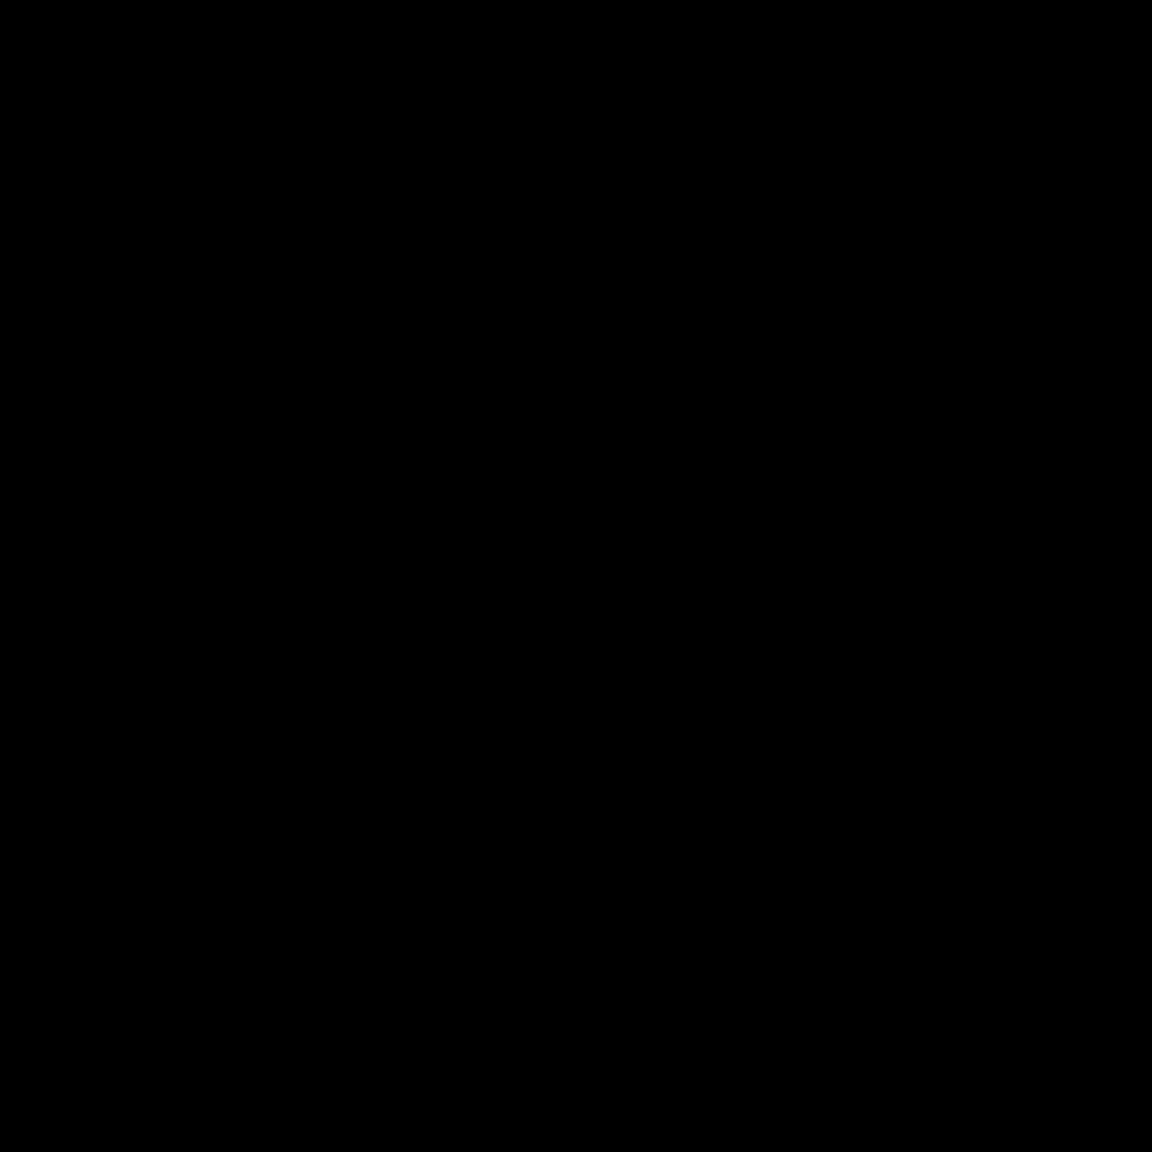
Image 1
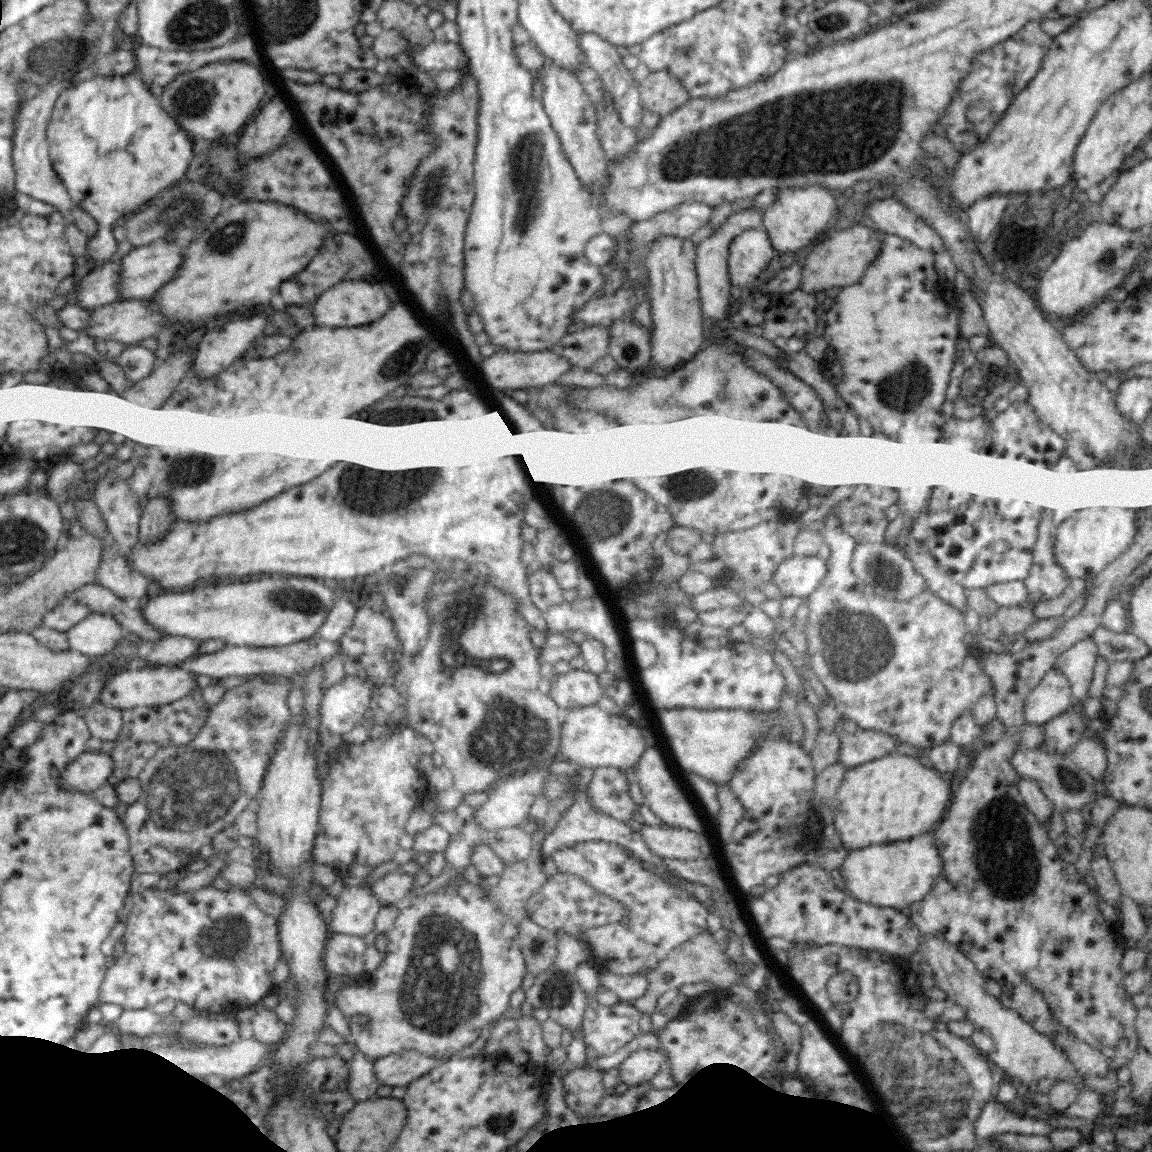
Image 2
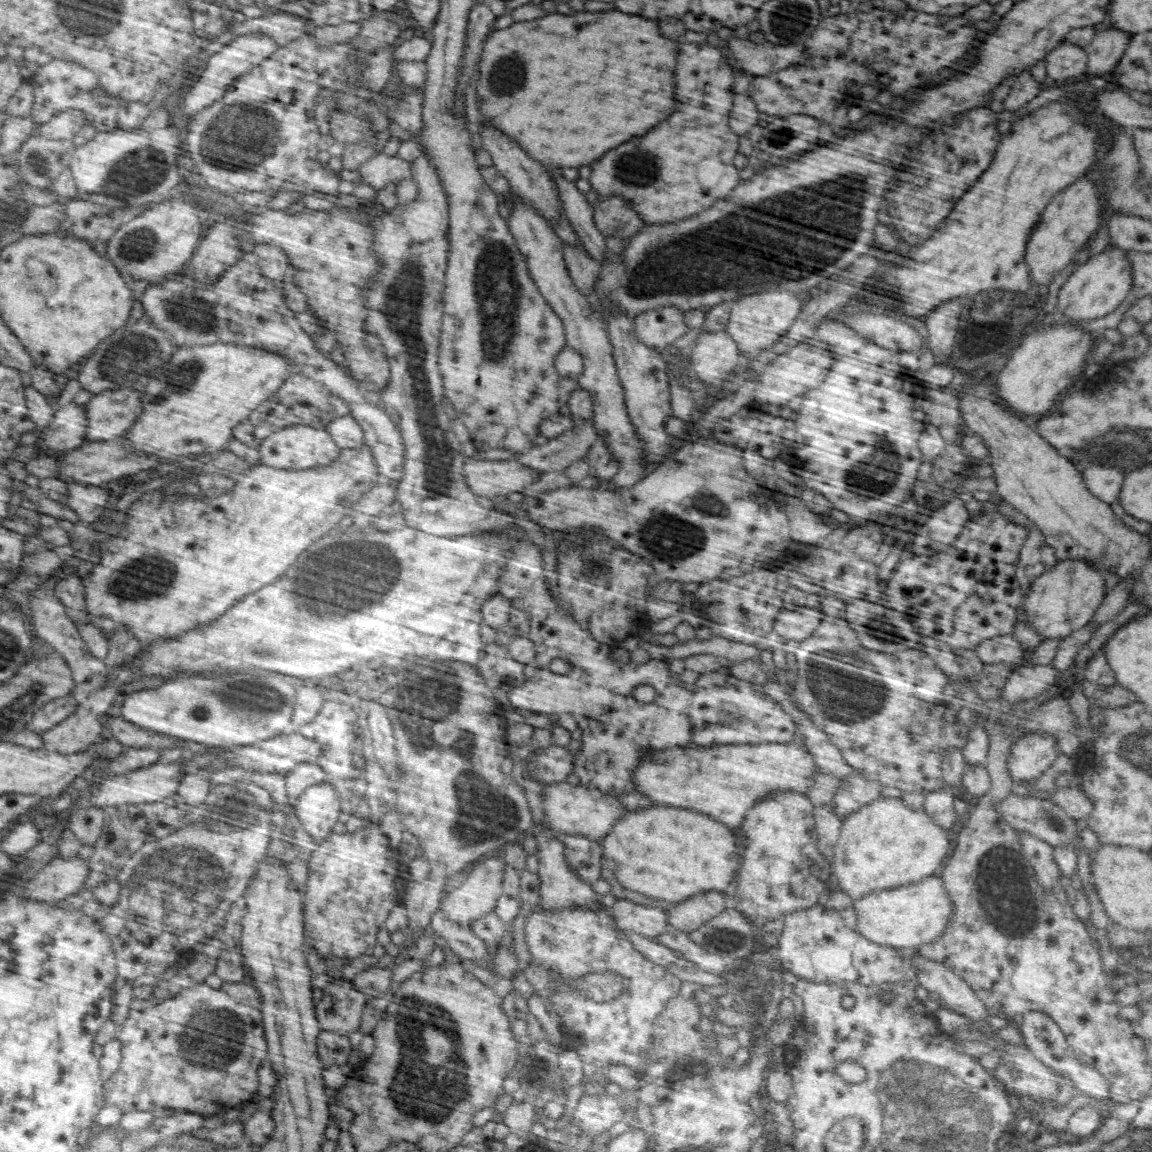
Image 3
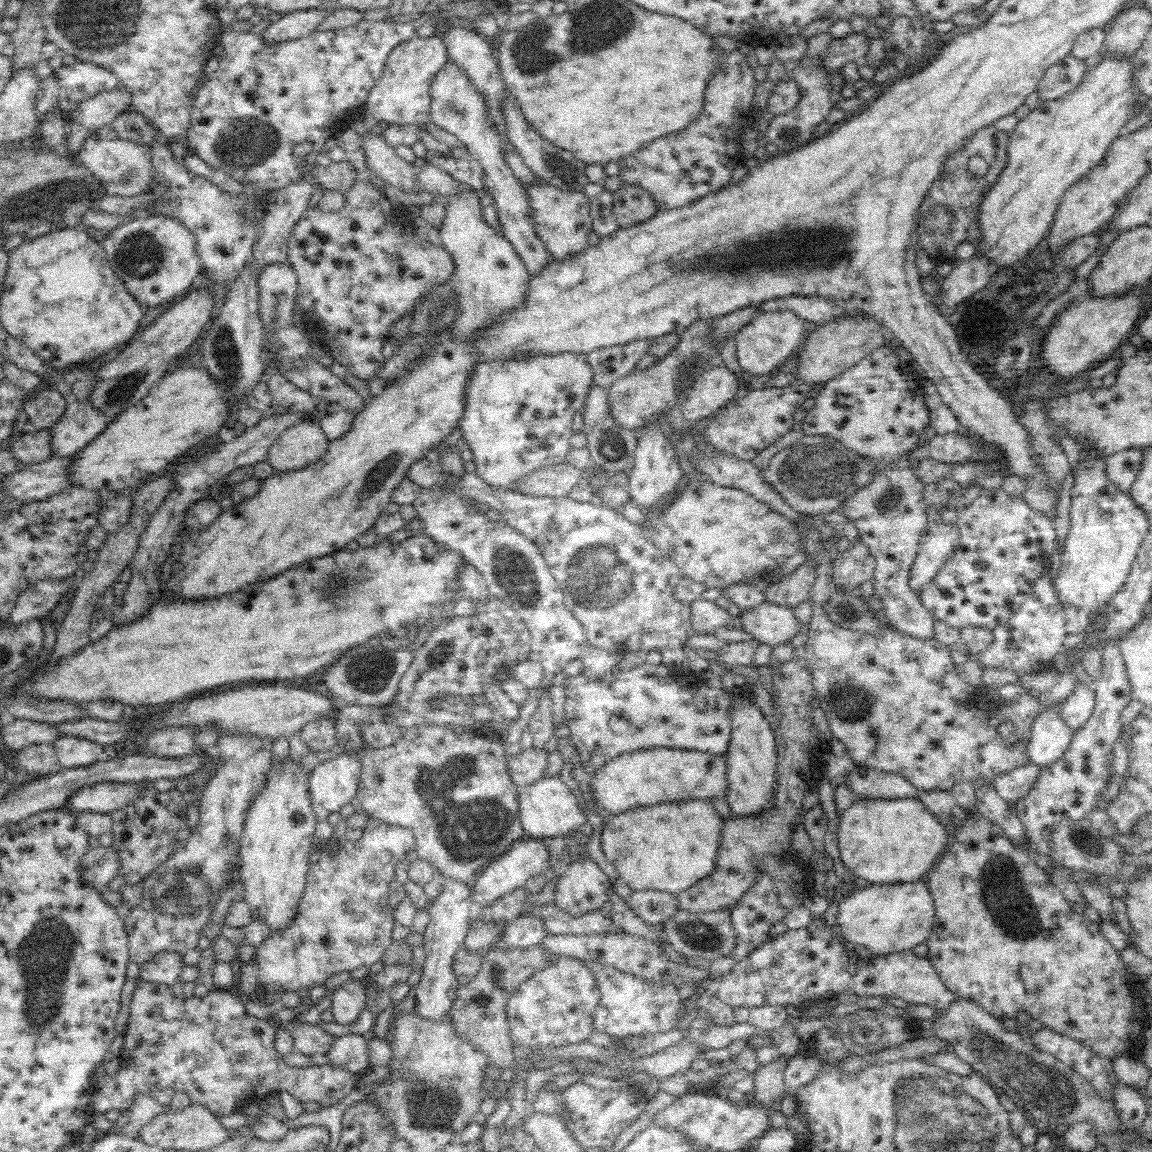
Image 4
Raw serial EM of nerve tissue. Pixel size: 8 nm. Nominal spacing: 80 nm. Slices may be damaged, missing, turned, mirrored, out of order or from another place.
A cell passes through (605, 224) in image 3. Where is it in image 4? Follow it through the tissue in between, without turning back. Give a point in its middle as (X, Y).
(633, 204)

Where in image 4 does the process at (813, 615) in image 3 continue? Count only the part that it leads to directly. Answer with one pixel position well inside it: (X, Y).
(768, 623)

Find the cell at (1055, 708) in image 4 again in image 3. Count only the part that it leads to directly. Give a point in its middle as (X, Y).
(1035, 753)

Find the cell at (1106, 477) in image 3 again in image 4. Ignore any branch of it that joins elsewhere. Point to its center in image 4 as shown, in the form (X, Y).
(1123, 468)

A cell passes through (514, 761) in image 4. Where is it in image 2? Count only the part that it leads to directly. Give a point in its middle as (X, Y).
(580, 689)

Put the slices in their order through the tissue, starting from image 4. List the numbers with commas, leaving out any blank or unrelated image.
4, 2, 3

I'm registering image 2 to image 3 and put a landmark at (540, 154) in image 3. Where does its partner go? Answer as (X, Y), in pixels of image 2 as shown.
(584, 33)

